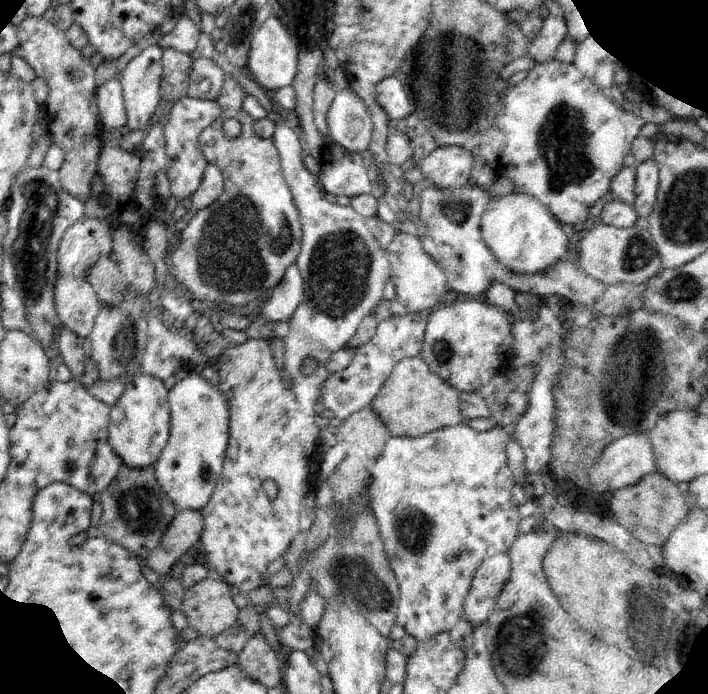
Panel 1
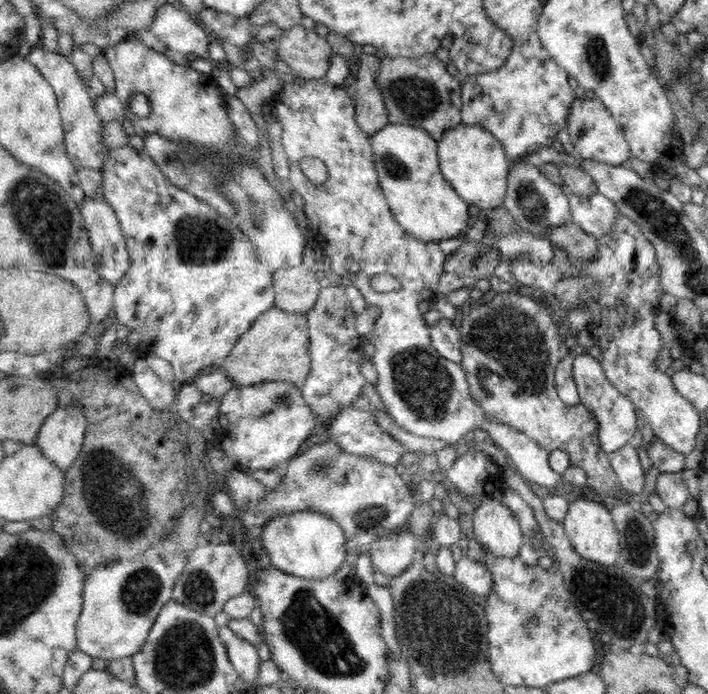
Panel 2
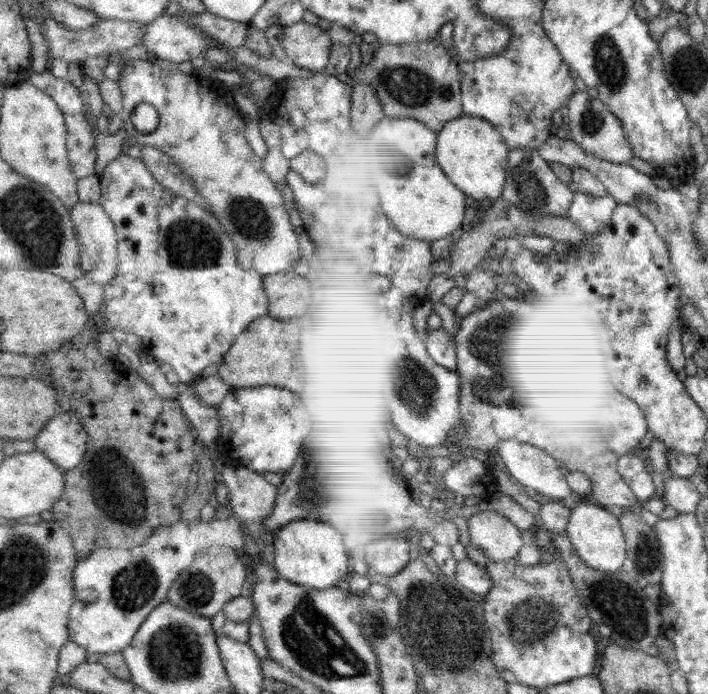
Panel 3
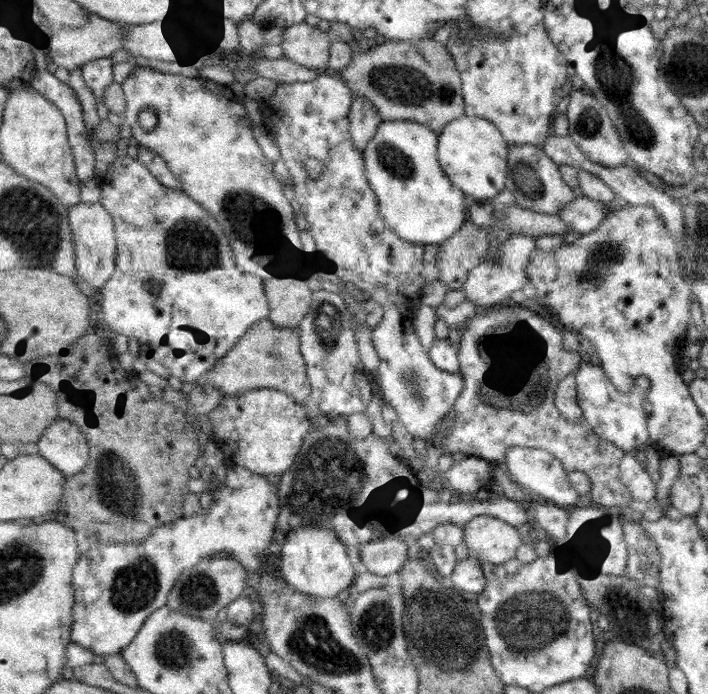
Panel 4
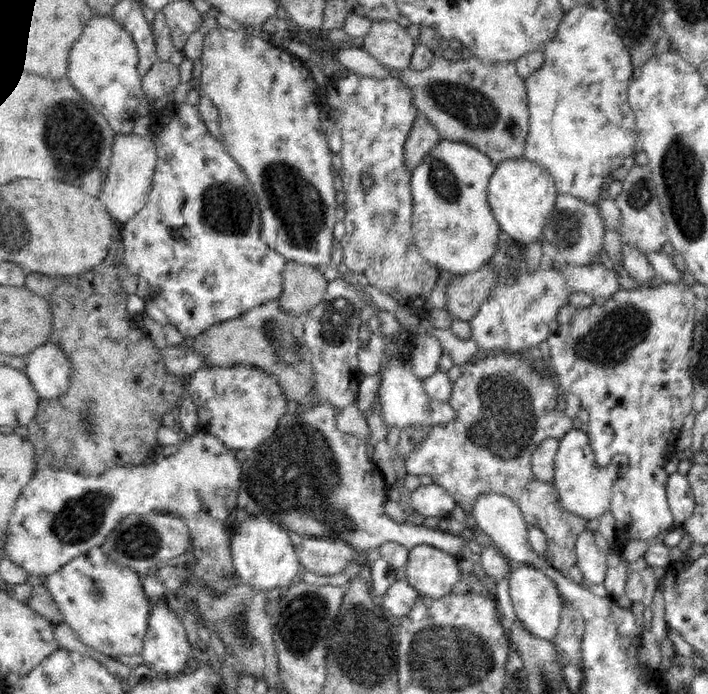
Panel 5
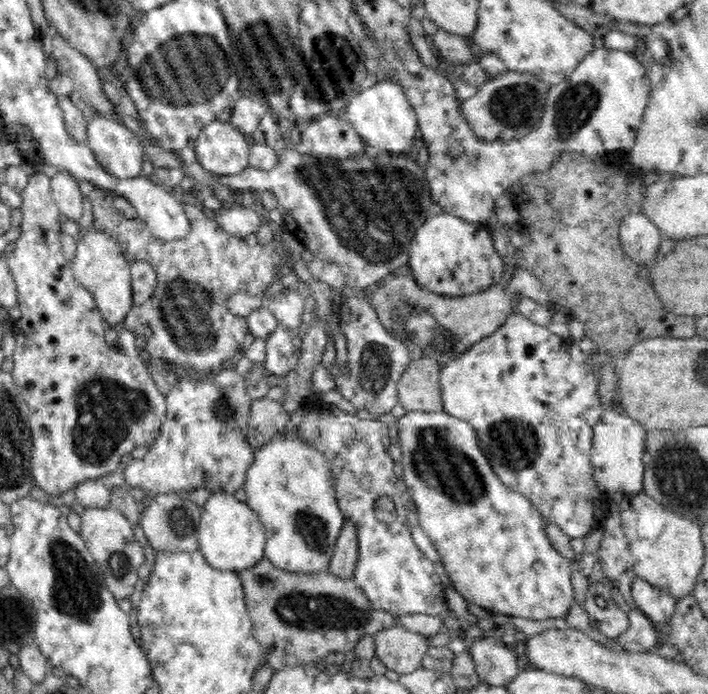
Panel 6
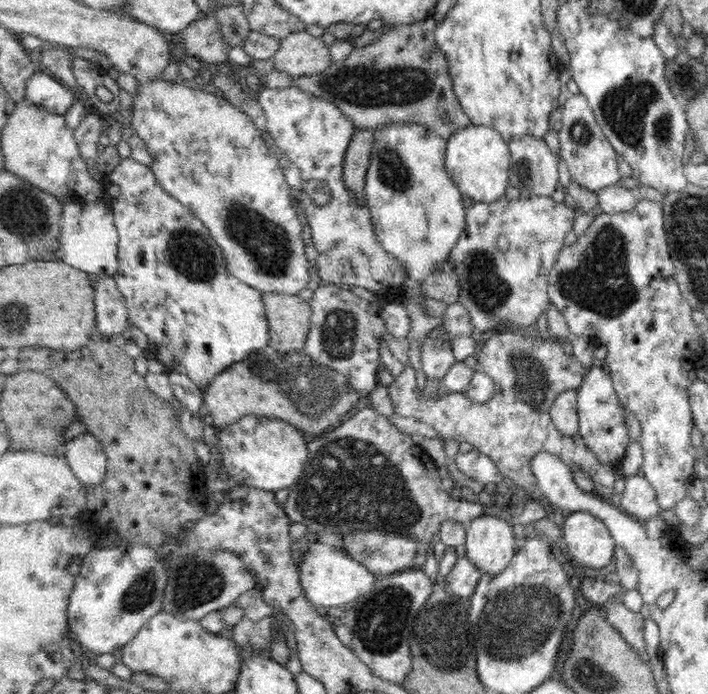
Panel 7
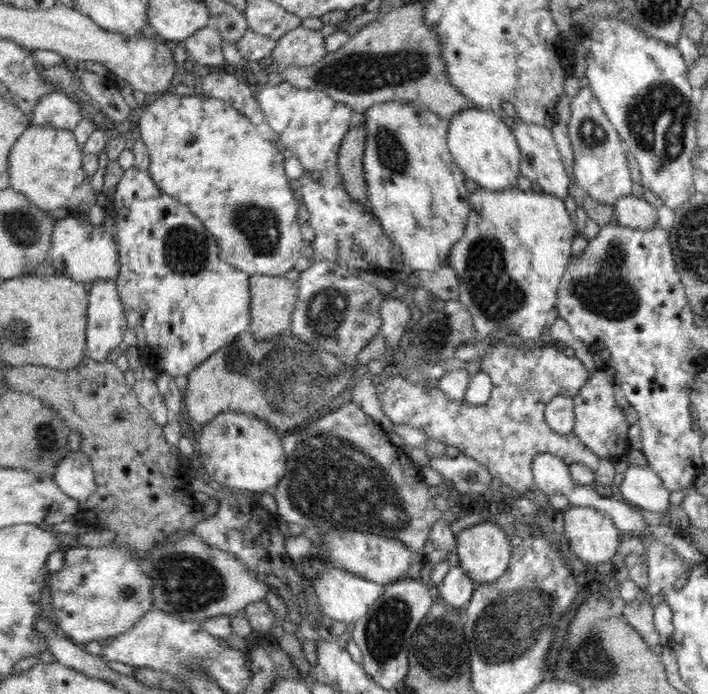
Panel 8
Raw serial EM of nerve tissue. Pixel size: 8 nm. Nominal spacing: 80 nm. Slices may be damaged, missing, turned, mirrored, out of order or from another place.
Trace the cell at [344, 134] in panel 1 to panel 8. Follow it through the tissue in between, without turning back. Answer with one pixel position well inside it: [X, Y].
[486, 552]

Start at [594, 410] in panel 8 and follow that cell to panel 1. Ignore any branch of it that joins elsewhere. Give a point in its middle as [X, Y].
[188, 115]

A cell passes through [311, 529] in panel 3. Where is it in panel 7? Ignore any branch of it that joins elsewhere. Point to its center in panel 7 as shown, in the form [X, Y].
[332, 580]

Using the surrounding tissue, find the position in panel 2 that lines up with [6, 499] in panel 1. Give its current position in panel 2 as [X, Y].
[526, 21]

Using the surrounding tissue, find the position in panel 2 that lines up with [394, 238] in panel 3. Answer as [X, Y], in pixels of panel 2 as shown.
[400, 242]

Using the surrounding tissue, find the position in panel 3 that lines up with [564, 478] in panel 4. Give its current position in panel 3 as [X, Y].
[564, 478]

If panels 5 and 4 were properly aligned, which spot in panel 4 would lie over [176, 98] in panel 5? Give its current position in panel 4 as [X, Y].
[115, 156]

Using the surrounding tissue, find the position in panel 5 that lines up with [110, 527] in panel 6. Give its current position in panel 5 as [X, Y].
[637, 236]

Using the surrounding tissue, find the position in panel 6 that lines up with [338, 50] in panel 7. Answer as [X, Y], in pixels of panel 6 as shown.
[365, 652]

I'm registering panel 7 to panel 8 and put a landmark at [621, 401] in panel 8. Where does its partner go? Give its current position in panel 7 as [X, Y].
[621, 406]

